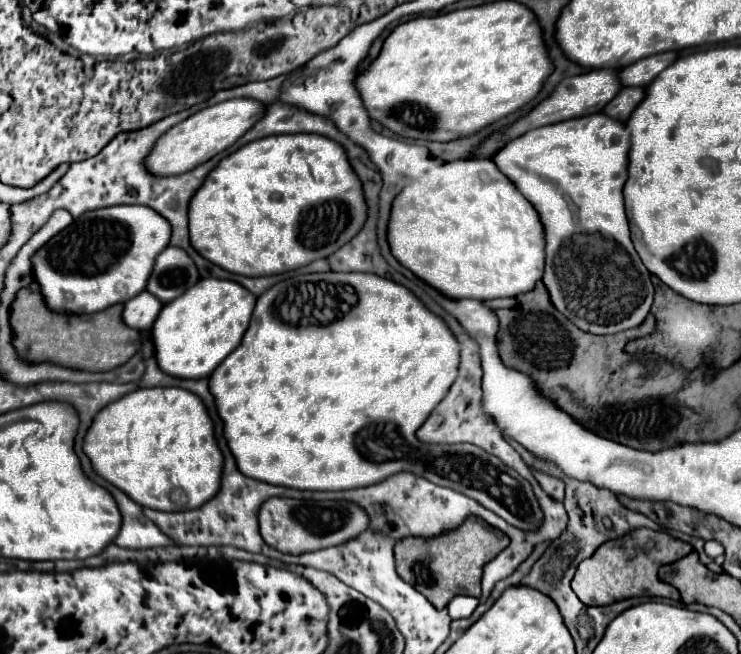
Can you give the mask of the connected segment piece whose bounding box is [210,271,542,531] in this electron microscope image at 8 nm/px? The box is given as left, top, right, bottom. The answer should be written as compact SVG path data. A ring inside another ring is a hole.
M310 273L310 275L296 275L286 279L284 283L274 285L266 293L262 293L256 301L256 309L252 313L252 321L248 331L244 333L242 343L216 367L216 371L210 375L210 391L216 397L218 415L224 421L224 435L228 439L228 447L236 457L238 469L248 475L256 477L260 481L268 481L272 485L292 487L292 489L308 489L308 491L344 491L344 489L356 489L356 487L368 487L384 481L386 477L398 473L398 471L412 471L416 475L422 475L424 479L450 487L458 493L464 493L472 499L476 499L486 509L494 511L502 519L506 519L510 525L532 531L540 527L542 513L538 507L538 501L532 493L532 487L526 479L522 479L514 469L508 469L498 457L492 457L484 453L476 445L464 445L464 457L438 457L436 445L424 445L416 439L418 427L428 419L428 413L444 399L448 389L452 387L456 373L458 373L458 361L460 361L460 345L456 343L454 333L450 327L442 321L442 317L434 315L410 289L404 285L374 275L374 273Z

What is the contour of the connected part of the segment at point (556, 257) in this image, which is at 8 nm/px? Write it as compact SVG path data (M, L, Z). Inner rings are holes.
M594 113L532 129L512 139L494 157L494 163L500 167L500 171L504 171L504 175L510 177L516 187L520 187L524 197L534 203L544 223L546 269L542 281L550 291L552 303L574 325L594 335L618 333L640 325L654 299L650 271L640 261L630 241L624 211L622 189L628 179L628 151L630 135L626 123L620 119L614 121L606 113Z

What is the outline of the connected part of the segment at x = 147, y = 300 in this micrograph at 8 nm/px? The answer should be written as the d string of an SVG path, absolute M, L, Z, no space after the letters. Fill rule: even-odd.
M144 291L144 293L132 297L132 301L128 301L124 305L122 317L124 317L124 323L128 327L146 331L146 329L150 329L154 325L160 309L162 309L162 303L158 301L158 297Z

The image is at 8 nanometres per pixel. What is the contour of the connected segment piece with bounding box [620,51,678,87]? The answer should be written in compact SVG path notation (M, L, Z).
M666 51L658 53L646 59L640 59L620 71L622 85L640 85L646 87L650 81L654 81L656 75L660 75L668 65L672 65L678 59L678 51Z

